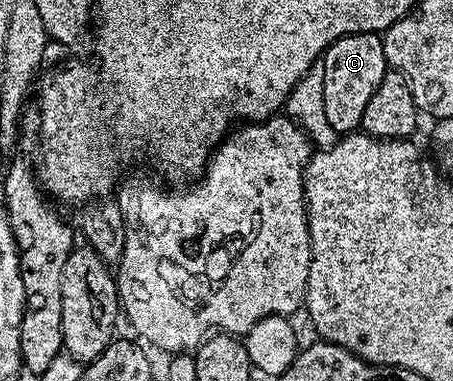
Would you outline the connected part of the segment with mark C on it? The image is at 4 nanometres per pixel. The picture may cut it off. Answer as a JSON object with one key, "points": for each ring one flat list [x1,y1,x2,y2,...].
{"points":[[379,33,347,34,328,45,322,59,325,64,326,117,337,135,343,136,359,127,362,112,366,112,366,104,370,104,370,96,374,96,390,68,383,54,382,37]]}

